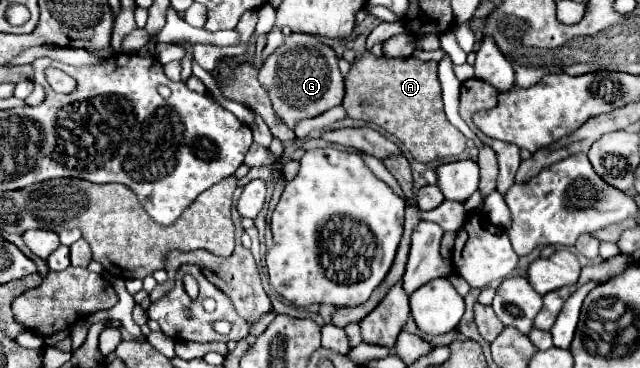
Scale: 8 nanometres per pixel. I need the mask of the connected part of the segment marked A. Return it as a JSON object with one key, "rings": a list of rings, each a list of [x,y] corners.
{"rings":[[[366,51],[350,67],[342,105],[348,117],[374,123],[396,135],[418,163],[456,157],[466,149],[466,137],[444,115],[436,61],[418,61],[414,57],[374,57]]]}

